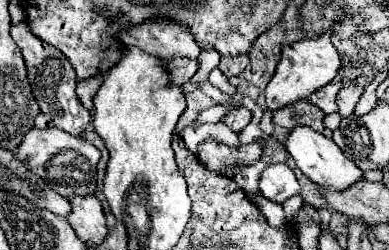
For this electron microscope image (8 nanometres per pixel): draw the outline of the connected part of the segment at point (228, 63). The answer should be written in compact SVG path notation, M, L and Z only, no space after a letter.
M236 55L236 57L222 57L218 69L228 77L238 77L246 67L248 67L248 55Z

